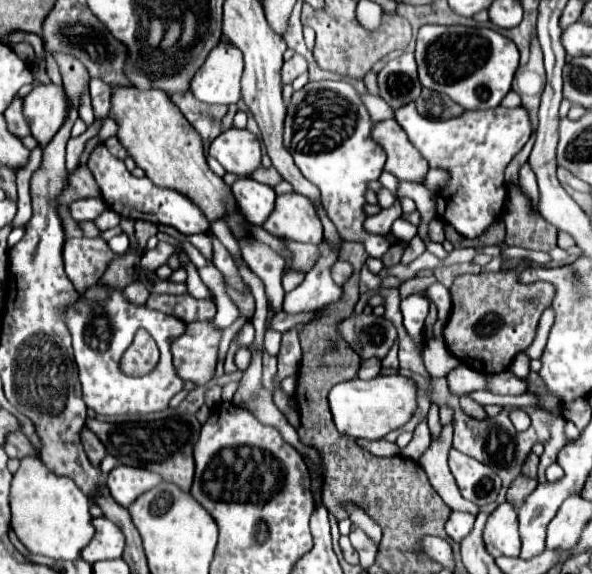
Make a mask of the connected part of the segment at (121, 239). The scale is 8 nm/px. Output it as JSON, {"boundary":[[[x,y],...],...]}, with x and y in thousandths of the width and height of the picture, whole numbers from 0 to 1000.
{"boundary":[[[203,408],[203,411],[193,411],[189,418],[182,418],[182,429],[186,429],[189,439],[209,443],[216,436],[216,429],[220,429],[220,418],[216,418],[213,408]]]}

